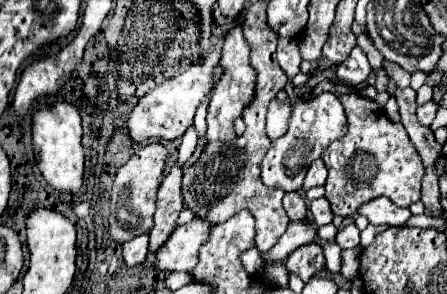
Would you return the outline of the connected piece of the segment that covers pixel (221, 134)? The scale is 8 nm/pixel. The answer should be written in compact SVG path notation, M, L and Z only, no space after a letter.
M235 26L229 30L227 40L225 40L225 50L221 56L221 66L223 66L223 76L219 78L217 86L211 92L211 102L207 108L207 140L221 140L229 142L235 140L233 132L233 120L241 116L243 108L251 102L251 96L255 94L255 70L249 64L247 56L247 42L243 40L241 28Z

